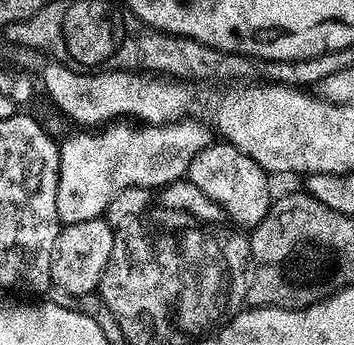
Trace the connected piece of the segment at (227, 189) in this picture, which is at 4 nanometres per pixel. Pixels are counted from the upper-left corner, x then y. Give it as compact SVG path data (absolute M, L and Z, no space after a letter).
M210 142L195 158L191 158L191 166L187 179L199 186L207 198L219 202L226 217L234 220L236 227L241 230L252 230L267 214L271 197L268 194L268 178L265 169L261 168L253 158L247 158L243 150L233 144Z

